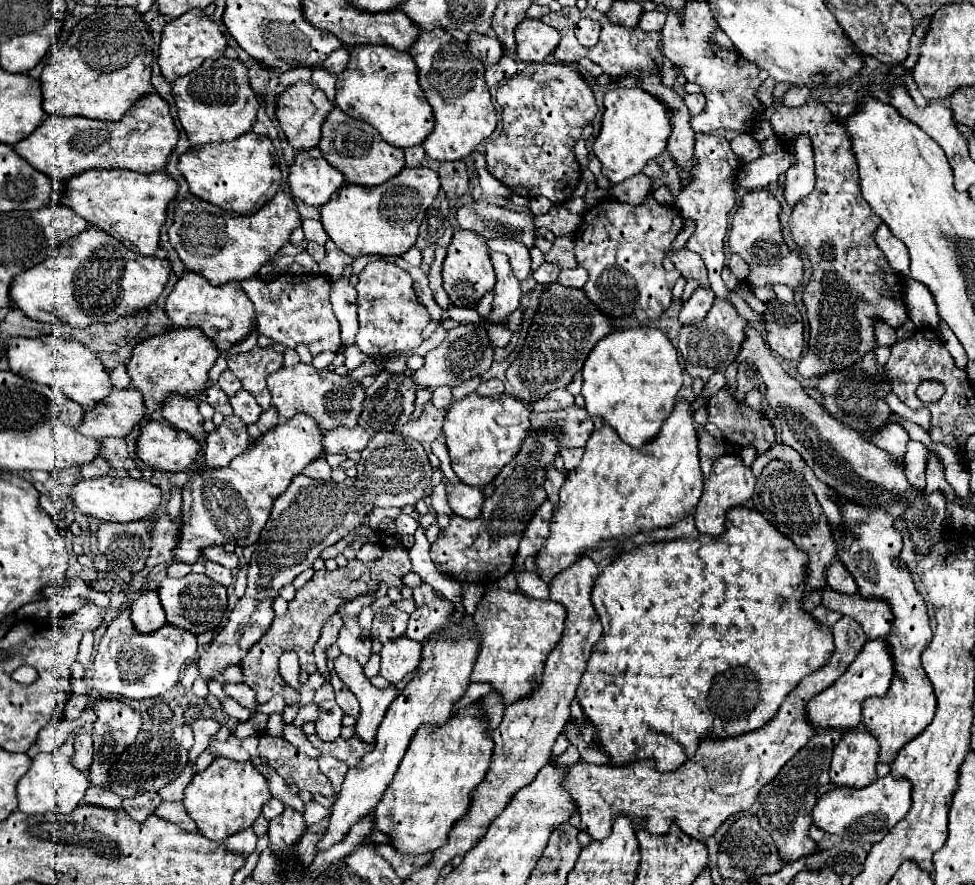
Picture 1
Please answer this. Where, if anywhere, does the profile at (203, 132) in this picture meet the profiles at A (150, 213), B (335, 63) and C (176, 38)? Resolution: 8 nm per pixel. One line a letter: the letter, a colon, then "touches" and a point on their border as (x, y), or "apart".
A: apart
B: apart
C: touches (197, 67)

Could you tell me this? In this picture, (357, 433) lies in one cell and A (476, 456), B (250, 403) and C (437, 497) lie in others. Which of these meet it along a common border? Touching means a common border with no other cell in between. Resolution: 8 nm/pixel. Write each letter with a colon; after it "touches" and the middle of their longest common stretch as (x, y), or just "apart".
A: apart
B: apart
C: apart

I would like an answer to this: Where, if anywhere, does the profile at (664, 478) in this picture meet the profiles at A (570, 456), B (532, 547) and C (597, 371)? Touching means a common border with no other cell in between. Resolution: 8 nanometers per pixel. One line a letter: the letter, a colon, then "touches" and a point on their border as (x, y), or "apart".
A: touches (579, 461)
B: touches (548, 534)
C: touches (646, 442)

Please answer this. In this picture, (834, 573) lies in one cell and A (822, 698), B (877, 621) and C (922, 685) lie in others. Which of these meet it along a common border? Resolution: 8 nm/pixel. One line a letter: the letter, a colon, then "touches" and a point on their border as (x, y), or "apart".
A: apart
B: touches (842, 592)
C: touches (848, 572)

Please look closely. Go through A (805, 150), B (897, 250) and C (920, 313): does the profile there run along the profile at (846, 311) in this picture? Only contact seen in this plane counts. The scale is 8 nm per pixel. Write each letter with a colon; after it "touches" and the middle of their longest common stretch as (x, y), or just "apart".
A: touches (813, 162)
B: touches (884, 254)
C: touches (903, 299)

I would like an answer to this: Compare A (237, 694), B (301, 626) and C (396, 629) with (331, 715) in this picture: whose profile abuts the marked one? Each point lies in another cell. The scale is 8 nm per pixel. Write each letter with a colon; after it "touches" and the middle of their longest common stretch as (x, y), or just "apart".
A: apart
B: apart
C: apart

